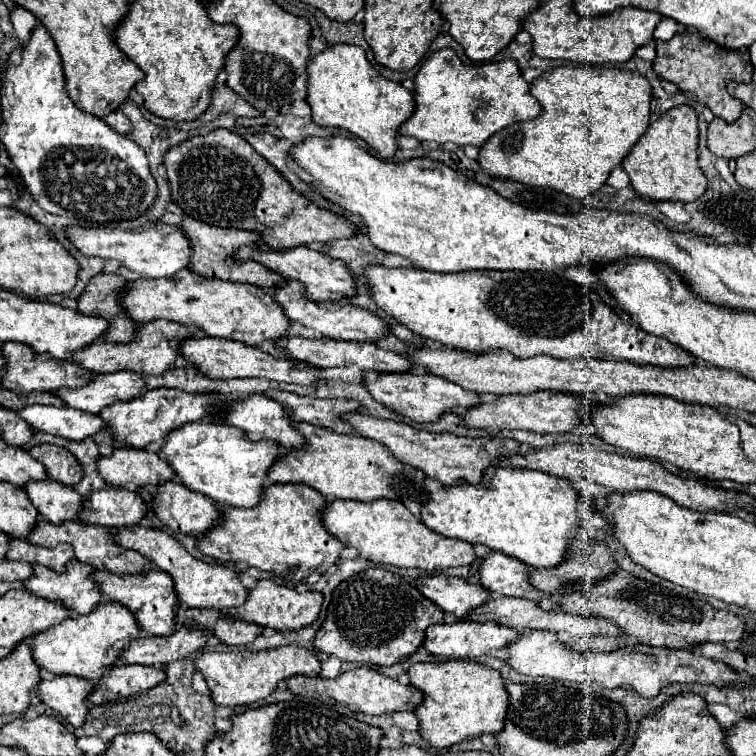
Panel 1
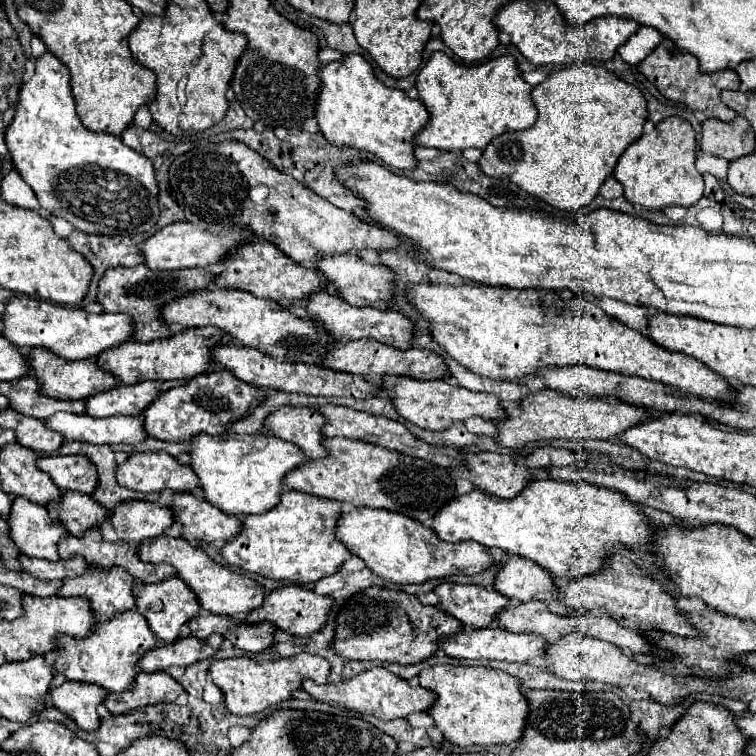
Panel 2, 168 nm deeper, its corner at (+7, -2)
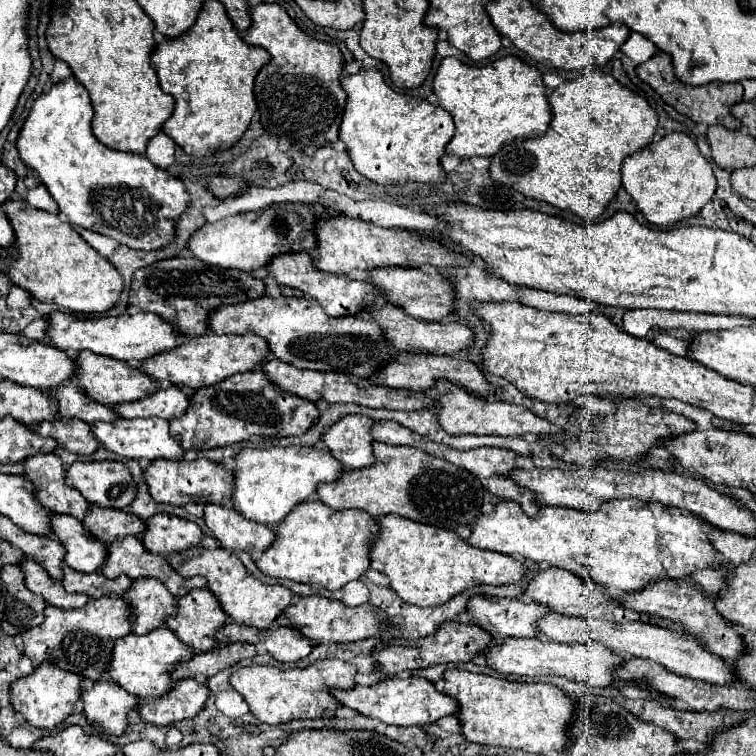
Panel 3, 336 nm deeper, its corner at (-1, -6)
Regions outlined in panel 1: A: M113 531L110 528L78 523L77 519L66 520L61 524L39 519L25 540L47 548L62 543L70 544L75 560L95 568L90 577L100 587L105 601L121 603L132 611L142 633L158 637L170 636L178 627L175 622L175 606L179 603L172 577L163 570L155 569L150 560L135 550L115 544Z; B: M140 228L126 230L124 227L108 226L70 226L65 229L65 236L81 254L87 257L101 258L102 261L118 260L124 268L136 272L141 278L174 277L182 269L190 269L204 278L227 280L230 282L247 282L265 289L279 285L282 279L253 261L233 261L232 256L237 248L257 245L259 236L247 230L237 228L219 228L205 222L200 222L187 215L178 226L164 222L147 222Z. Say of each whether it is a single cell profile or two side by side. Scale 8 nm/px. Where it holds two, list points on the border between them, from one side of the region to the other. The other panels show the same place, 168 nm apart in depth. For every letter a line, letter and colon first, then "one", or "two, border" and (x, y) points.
A: two, border (153, 568), (143, 572), (125, 574), (118, 574), (106, 569), (95, 569)
B: two, border (176, 227), (188, 241), (190, 259), (186, 266), (187, 268)

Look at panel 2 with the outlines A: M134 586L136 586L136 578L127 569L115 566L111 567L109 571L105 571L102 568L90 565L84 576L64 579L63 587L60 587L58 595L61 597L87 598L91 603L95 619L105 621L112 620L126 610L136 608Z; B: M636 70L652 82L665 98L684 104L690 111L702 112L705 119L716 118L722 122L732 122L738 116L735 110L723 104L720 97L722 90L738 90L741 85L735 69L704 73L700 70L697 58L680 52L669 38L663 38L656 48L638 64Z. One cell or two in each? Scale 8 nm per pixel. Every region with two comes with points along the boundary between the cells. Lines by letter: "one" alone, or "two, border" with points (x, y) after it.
A: one
B: one

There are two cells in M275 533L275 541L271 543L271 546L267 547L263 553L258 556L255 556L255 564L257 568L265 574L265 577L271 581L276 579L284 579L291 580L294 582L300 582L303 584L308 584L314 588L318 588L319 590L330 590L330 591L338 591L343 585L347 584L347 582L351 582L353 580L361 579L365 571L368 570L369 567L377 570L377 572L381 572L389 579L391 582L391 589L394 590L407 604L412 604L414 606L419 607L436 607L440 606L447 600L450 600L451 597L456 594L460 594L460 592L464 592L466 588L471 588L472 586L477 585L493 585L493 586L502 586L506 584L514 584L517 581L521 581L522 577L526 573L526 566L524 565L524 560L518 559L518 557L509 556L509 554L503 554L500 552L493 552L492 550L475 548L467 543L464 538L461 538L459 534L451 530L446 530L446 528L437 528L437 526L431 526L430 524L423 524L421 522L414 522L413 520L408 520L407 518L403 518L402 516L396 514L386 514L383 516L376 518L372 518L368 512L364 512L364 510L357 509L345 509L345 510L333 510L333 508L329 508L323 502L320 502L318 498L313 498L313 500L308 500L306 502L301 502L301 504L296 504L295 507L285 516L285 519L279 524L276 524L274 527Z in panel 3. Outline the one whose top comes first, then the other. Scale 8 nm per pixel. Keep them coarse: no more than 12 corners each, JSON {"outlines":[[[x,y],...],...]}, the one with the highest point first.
{"outlines":[[[301,502],[255,556],[271,581],[338,591],[370,567],[376,518]],[[376,519],[370,567],[407,604],[521,581],[524,560],[446,528]]]}

